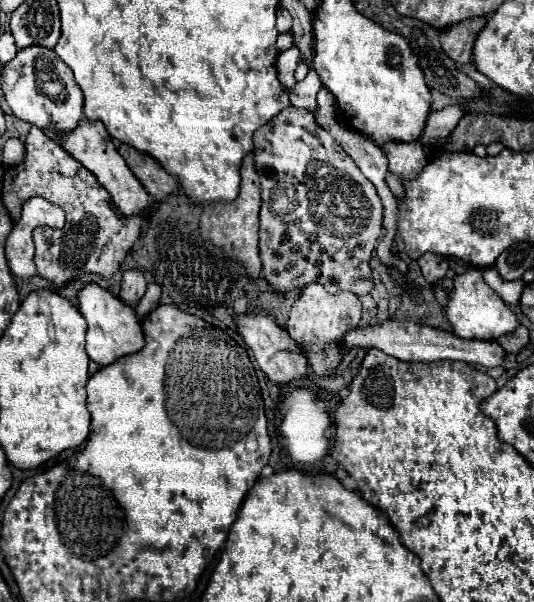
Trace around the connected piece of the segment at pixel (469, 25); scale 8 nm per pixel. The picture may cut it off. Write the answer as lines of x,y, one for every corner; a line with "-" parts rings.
474,18
460,24
454,24
450,28
440,30
440,44
442,50
456,60
456,64
466,64
472,60
472,46
476,40
476,34
486,24
486,18

